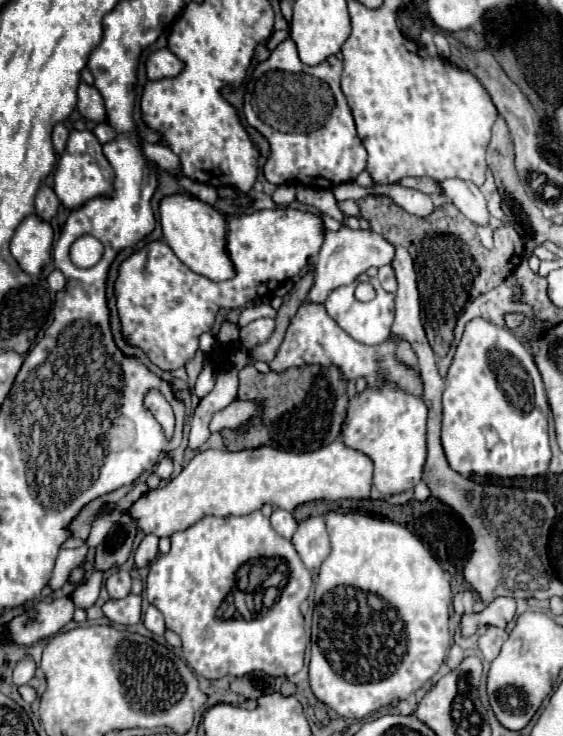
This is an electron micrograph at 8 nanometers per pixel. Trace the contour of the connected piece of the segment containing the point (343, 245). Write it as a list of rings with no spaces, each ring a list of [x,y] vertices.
[[[344,225],[340,231],[324,231],[324,245],[316,257],[316,275],[314,285],[306,297],[306,301],[324,303],[328,293],[340,285],[352,283],[360,273],[364,273],[368,267],[382,267],[392,263],[394,259],[394,243],[390,243],[384,235],[372,231],[372,229],[350,229]]]

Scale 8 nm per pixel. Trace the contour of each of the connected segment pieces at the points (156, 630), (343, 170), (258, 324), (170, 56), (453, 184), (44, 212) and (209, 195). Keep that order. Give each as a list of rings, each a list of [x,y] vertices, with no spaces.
[[[150,605],[142,621],[144,621],[146,629],[150,629],[154,635],[164,635],[164,631],[166,631],[166,627],[164,627],[164,617],[160,615],[160,611],[158,611],[156,607]]]
[[[292,39],[282,41],[266,61],[254,67],[246,83],[244,115],[248,125],[270,143],[270,157],[262,169],[266,181],[332,189],[364,171],[366,149],[356,135],[352,111],[340,89],[340,75],[342,61],[336,55],[314,67],[304,65]]]
[[[262,317],[240,329],[240,341],[246,349],[250,349],[258,343],[264,343],[272,335],[272,331],[274,331],[274,319]]]
[[[168,49],[150,53],[150,57],[146,59],[146,73],[148,73],[148,79],[152,81],[164,79],[164,77],[176,77],[182,69],[184,69],[184,63],[180,63],[180,59]]]
[[[446,179],[440,183],[442,189],[446,191],[446,197],[476,225],[488,225],[490,213],[486,207],[486,199],[480,193],[480,189],[462,179]]]
[[[42,185],[42,187],[38,189],[38,195],[36,195],[36,215],[38,215],[42,221],[50,223],[52,217],[56,215],[56,211],[58,211],[58,205],[60,205],[60,203],[58,203],[54,191],[52,191],[50,187]]]
[[[198,183],[194,189],[194,195],[198,195],[202,201],[210,201],[210,203],[218,201],[218,191],[214,187],[208,187],[206,183]]]

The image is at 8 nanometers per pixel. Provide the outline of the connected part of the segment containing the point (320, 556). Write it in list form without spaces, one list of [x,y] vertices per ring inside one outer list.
[[[324,515],[308,517],[298,525],[298,531],[292,537],[292,543],[308,569],[318,569],[328,557],[330,539],[324,523]]]

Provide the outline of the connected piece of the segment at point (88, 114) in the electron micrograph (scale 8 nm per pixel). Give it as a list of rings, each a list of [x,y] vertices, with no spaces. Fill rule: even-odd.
[[[82,83],[78,89],[78,113],[84,119],[90,119],[94,123],[102,123],[106,119],[104,111],[104,101],[102,95],[98,93],[96,87]]]

